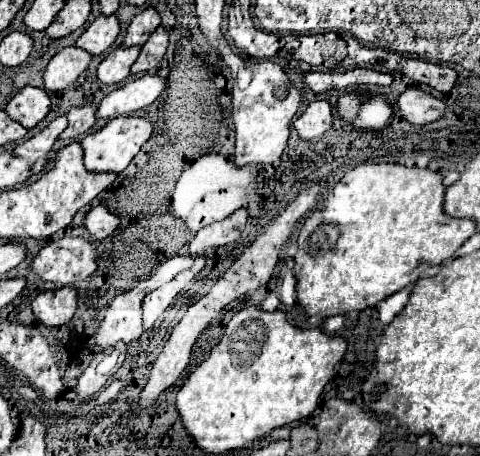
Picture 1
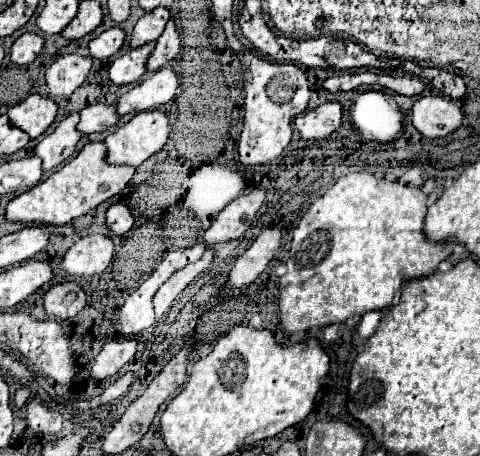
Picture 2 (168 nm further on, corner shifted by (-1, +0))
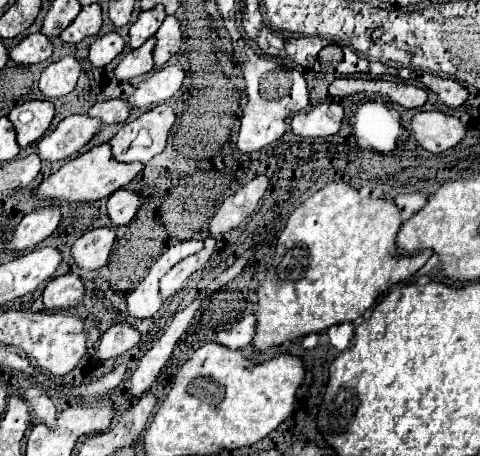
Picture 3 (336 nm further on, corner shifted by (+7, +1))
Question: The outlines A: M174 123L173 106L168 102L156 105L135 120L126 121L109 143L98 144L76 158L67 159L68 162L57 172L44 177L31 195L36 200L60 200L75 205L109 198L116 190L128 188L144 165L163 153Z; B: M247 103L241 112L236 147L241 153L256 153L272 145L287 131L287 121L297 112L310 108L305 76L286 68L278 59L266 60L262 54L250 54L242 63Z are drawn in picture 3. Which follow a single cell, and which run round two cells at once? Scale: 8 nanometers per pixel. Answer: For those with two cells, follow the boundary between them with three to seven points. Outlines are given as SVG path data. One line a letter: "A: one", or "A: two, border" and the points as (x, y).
A: two, border (109, 142), (111, 155), (117, 161), (139, 161), (144, 164)
B: one

